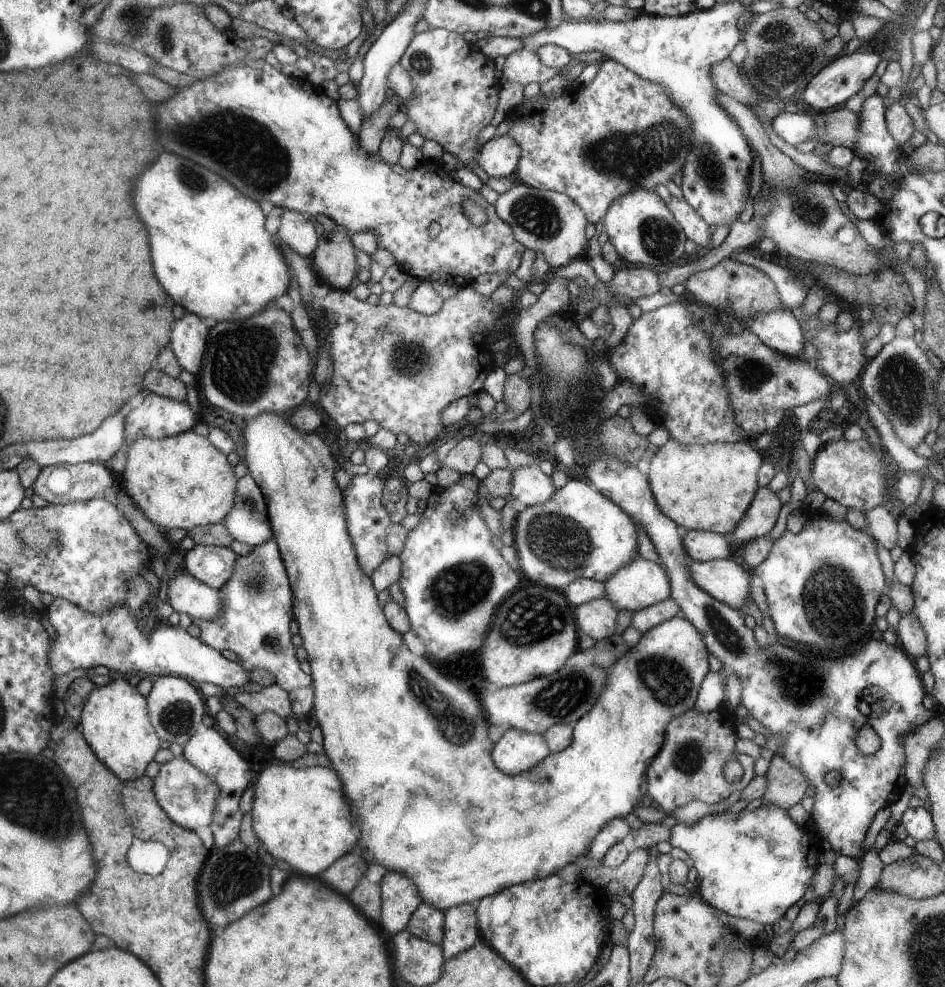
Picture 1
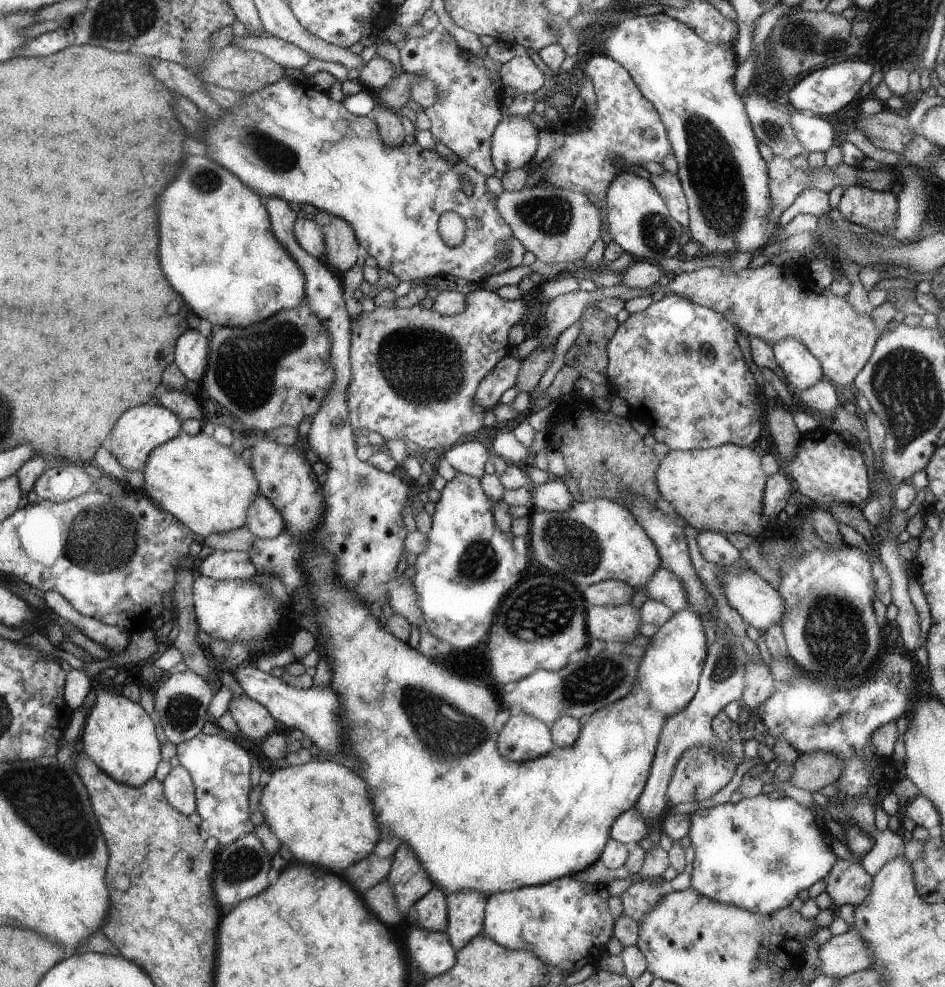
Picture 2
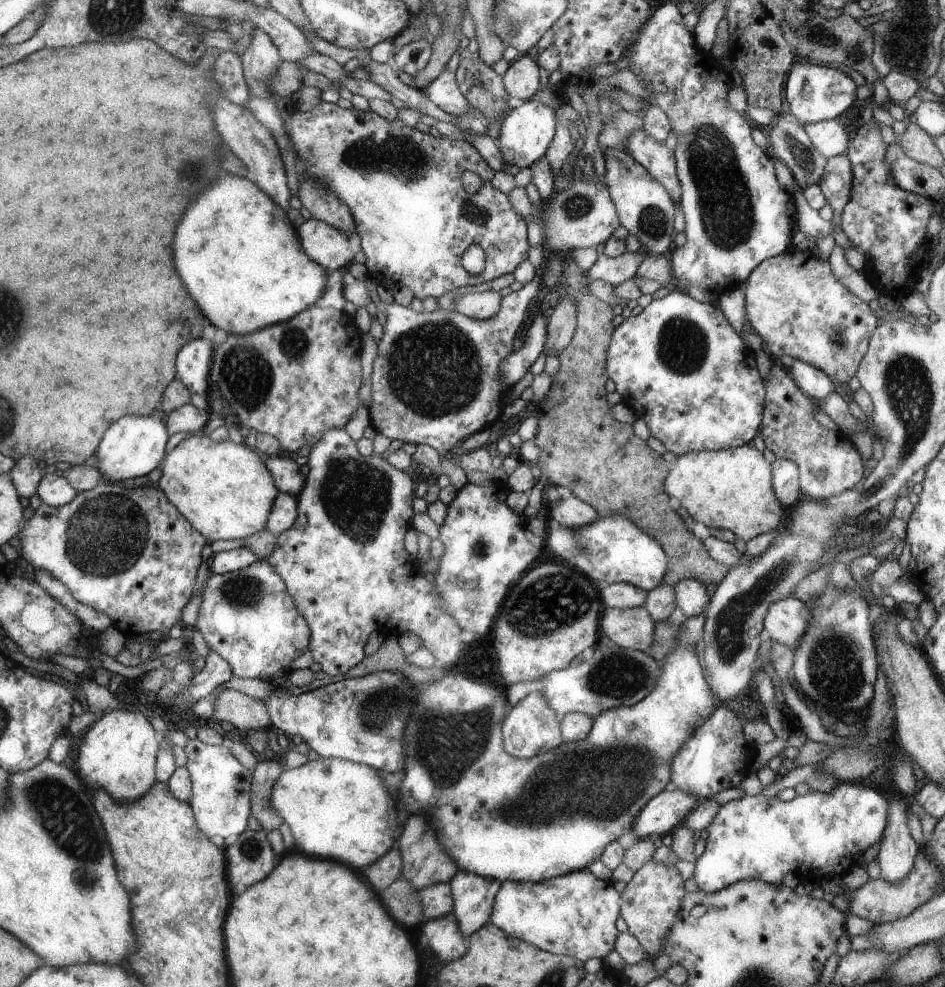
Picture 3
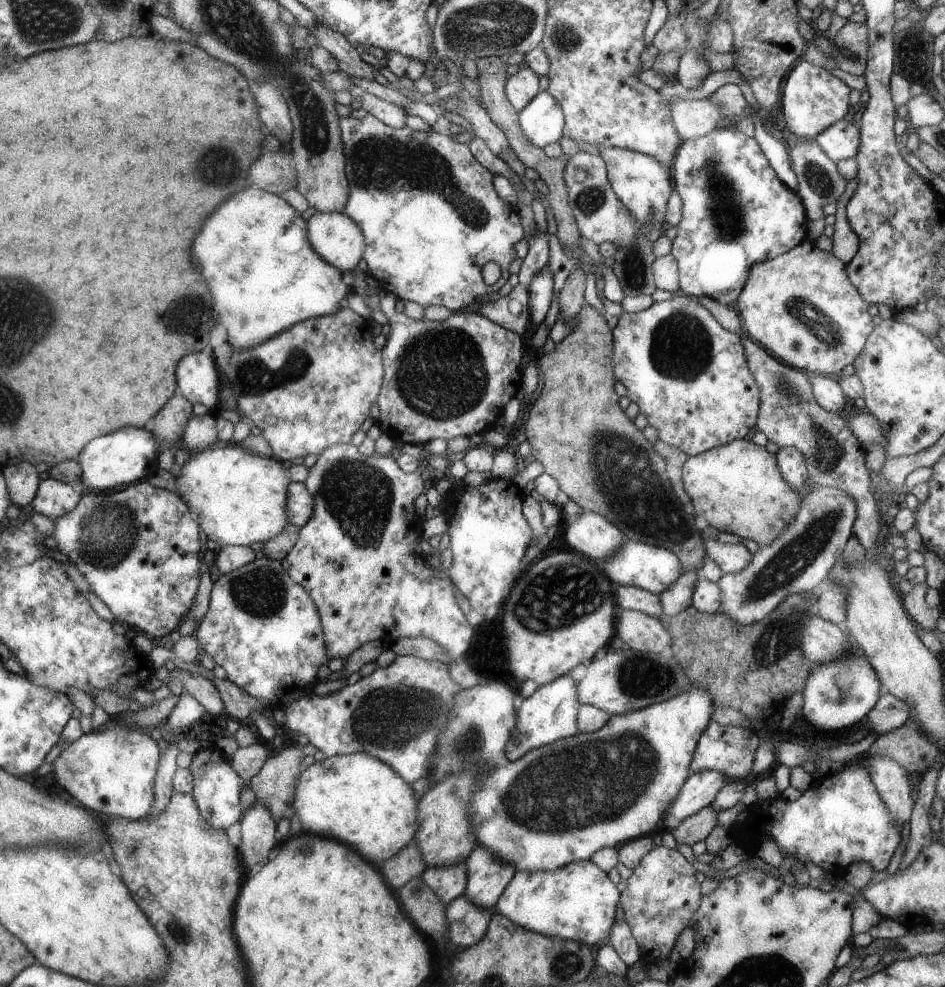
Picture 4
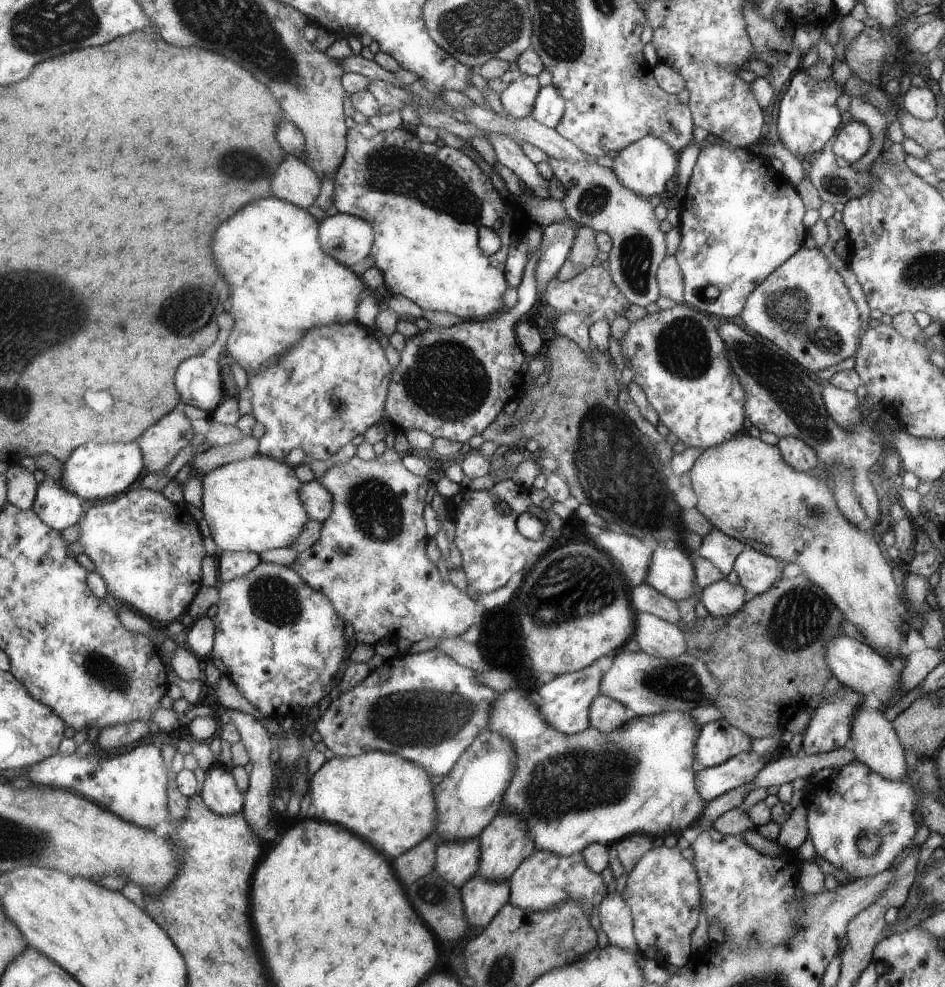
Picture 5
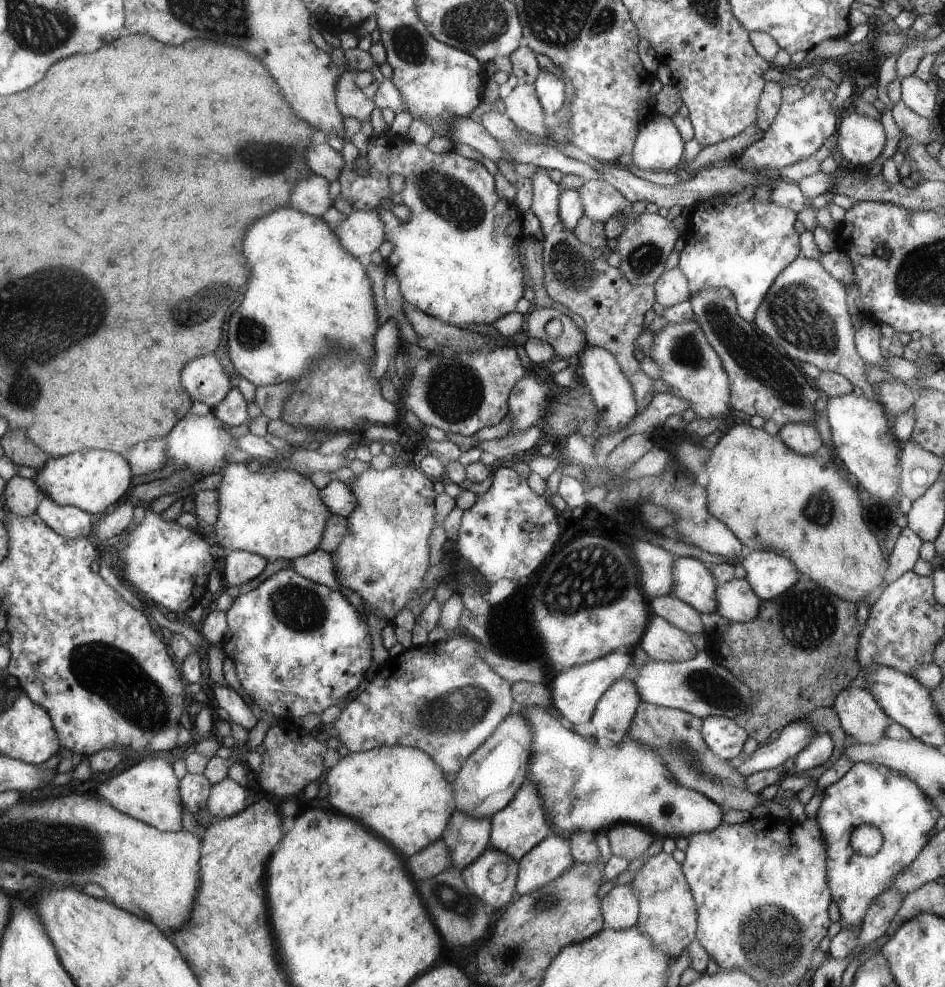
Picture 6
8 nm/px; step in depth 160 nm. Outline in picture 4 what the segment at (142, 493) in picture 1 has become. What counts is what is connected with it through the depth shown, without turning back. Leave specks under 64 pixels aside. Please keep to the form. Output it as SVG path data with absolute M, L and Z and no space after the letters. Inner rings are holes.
M233 441L190 452L188 461L181 468L180 476L176 476L178 495L183 502L188 502L192 514L196 514L199 519L204 534L216 543L218 549L229 545L248 547L248 544L256 542L266 543L283 533L290 524L287 491L291 482L288 465L272 457L252 454Z

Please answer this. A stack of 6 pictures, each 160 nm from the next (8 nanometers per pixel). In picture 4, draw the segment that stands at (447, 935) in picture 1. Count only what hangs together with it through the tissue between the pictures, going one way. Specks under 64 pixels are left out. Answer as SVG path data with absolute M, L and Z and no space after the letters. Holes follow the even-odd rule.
M479 844L475 847L475 851L467 859L467 891L463 896L470 898L476 906L480 908L488 908L492 910L499 903L499 899L507 891L512 878L517 874L516 868L500 858L496 858L490 850L486 850L484 846Z

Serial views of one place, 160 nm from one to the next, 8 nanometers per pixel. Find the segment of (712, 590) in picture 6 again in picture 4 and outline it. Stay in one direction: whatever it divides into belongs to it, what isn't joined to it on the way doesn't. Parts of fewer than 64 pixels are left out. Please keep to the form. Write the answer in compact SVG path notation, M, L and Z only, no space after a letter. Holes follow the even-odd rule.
M626 540L626 544L622 544L622 548L618 548L618 552L610 558L610 562L604 564L604 574L608 574L608 578L612 578L612 582L642 588L660 595L668 589L668 586L675 585L683 577L683 565L679 562L678 556L670 550Z

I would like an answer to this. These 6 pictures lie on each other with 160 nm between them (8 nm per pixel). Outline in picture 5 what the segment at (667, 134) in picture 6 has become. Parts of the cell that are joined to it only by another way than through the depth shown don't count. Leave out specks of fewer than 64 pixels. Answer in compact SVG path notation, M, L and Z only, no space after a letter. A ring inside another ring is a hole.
M648 135L621 150L614 159L612 170L624 186L644 198L659 194L664 197L662 192L666 188L666 182L676 174L676 162L678 162L678 151L675 147L670 146L664 139Z

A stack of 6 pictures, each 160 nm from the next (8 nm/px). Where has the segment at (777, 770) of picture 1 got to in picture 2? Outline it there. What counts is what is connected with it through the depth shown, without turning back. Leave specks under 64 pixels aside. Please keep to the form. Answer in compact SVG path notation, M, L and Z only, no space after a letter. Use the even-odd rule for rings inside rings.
M820 751L799 754L793 765L795 771L788 781L793 787L813 793L837 782L845 760L838 753Z

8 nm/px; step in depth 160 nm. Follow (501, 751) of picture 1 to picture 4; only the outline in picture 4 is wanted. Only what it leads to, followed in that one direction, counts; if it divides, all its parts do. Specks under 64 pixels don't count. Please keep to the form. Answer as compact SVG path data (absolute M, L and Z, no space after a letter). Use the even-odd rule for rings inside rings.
M570 676L559 677L556 681L539 687L534 694L526 697L517 710L516 727L507 744L507 758L516 761L533 749L551 745L579 733L578 684Z

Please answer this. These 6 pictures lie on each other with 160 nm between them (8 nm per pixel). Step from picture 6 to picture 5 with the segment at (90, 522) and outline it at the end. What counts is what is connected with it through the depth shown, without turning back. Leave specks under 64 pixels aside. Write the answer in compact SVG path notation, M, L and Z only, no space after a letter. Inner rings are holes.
M46 478L38 485L32 510L54 530L76 526L84 516L86 503L66 490L58 480Z

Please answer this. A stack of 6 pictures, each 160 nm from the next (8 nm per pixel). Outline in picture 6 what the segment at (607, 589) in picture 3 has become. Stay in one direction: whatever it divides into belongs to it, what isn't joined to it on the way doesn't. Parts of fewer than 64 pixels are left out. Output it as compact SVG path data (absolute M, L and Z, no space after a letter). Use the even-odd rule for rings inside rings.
M672 595L649 599L654 615L659 615L673 623L689 635L707 635L700 619L700 613L689 604Z

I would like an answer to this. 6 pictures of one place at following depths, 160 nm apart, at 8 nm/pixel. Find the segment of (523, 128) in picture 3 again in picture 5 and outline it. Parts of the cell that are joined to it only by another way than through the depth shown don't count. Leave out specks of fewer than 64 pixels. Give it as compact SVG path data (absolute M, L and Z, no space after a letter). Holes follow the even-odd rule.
M551 84L541 87L529 116L540 124L554 129L565 112L566 102L564 97L560 94L559 87Z

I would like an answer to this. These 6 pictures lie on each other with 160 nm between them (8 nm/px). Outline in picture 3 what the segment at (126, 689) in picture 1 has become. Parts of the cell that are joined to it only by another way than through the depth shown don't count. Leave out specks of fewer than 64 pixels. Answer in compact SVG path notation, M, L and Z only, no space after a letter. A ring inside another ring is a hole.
M111 710L86 729L78 748L78 774L92 790L102 789L120 803L143 797L155 784L158 736L142 713Z

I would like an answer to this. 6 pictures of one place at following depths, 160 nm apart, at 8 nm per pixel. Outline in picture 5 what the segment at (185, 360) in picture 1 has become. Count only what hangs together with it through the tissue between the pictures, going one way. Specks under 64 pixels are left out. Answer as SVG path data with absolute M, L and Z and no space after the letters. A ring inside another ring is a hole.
M198 355L187 358L176 369L176 388L184 399L184 405L191 404L207 410L210 414L222 402L222 372L217 360Z

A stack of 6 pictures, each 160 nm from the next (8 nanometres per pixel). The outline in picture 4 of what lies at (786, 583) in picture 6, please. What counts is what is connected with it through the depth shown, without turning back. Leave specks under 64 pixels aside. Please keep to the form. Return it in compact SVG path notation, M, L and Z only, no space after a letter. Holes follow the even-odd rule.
M707 539L704 541L704 550L710 560L714 559L724 572L734 574L751 565L752 554L741 543L723 544L716 539Z

